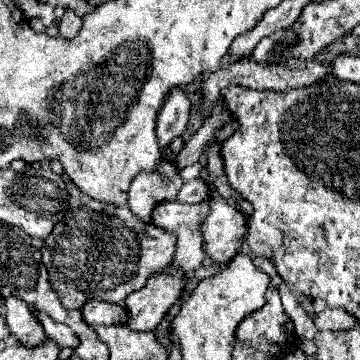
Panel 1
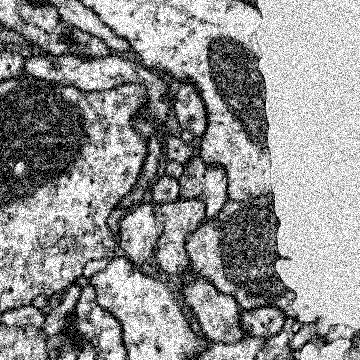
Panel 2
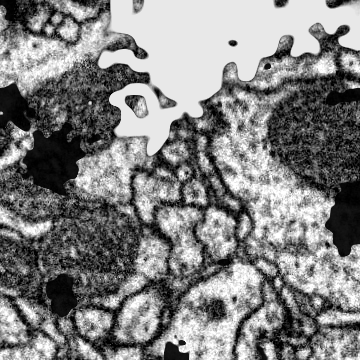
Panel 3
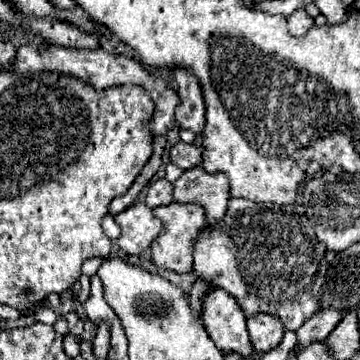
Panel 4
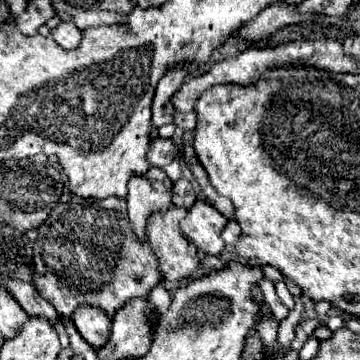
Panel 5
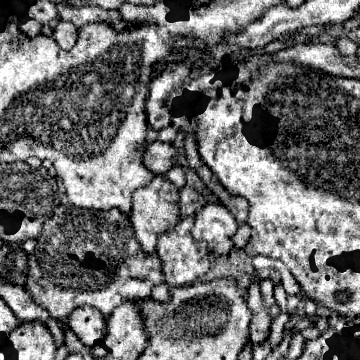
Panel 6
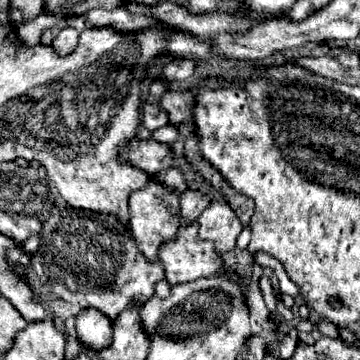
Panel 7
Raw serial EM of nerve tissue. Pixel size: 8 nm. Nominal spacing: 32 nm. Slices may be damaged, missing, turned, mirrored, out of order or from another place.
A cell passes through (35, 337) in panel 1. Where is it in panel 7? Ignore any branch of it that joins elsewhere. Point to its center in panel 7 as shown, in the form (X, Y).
(7, 322)

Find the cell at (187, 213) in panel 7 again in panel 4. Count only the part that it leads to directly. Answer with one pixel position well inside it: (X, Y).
(159, 195)

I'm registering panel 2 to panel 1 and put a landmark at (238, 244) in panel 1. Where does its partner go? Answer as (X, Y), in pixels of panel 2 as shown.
(123, 248)

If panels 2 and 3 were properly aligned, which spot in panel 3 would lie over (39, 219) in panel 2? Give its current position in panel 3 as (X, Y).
(320, 219)

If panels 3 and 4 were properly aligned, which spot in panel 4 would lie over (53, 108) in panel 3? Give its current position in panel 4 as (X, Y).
(308, 108)

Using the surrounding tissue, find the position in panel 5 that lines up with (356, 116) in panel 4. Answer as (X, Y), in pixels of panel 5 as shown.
(11, 114)

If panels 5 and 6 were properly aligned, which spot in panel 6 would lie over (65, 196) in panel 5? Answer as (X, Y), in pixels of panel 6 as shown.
(65, 204)

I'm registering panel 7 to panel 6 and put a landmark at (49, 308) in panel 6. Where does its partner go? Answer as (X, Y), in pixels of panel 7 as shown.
(57, 310)

